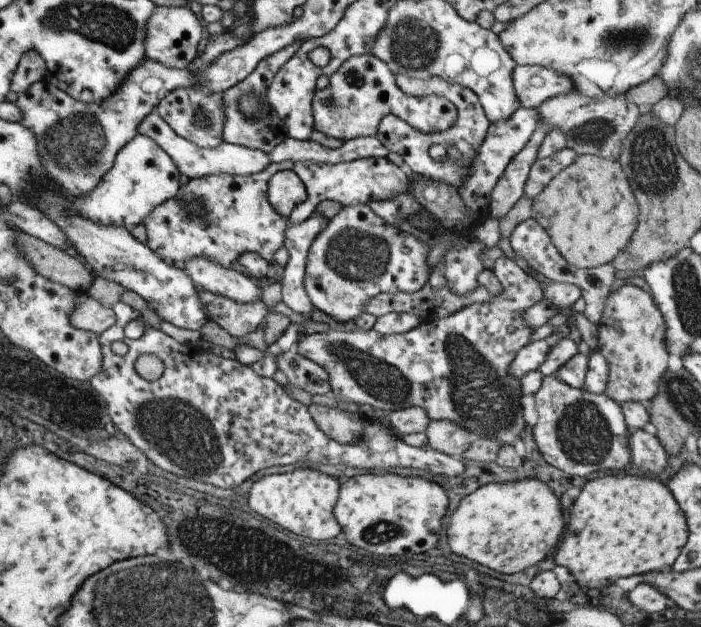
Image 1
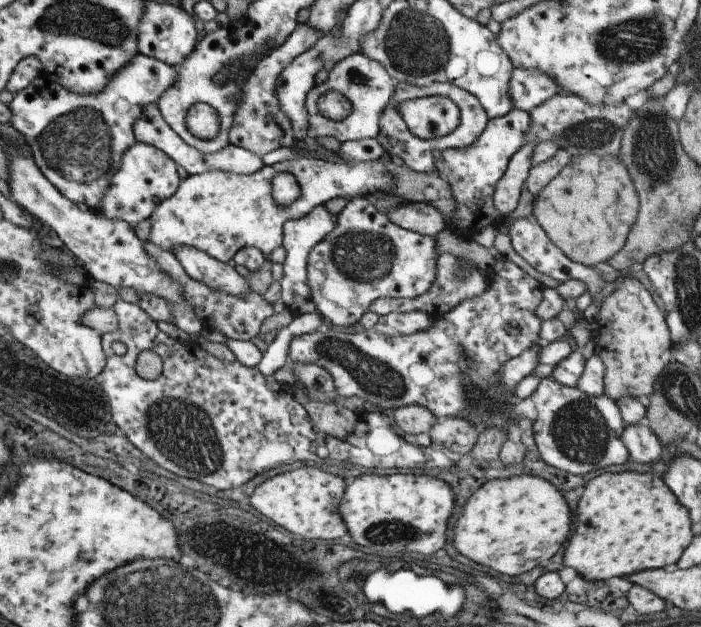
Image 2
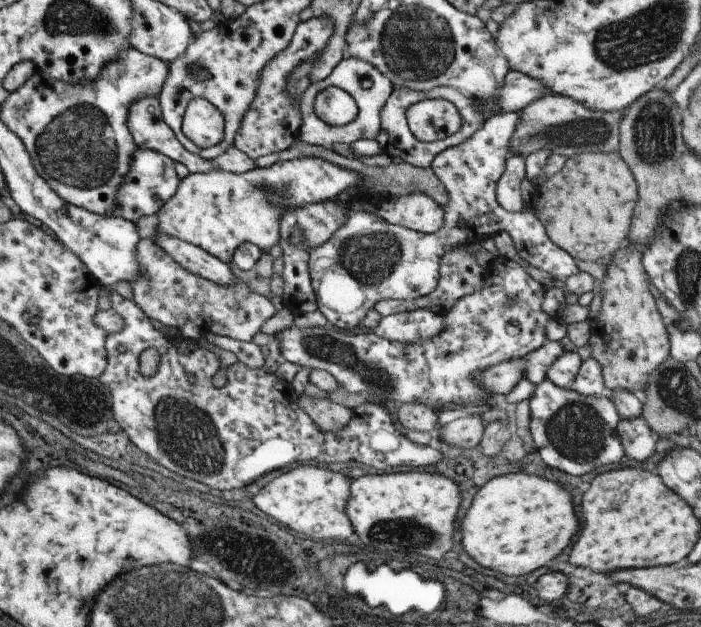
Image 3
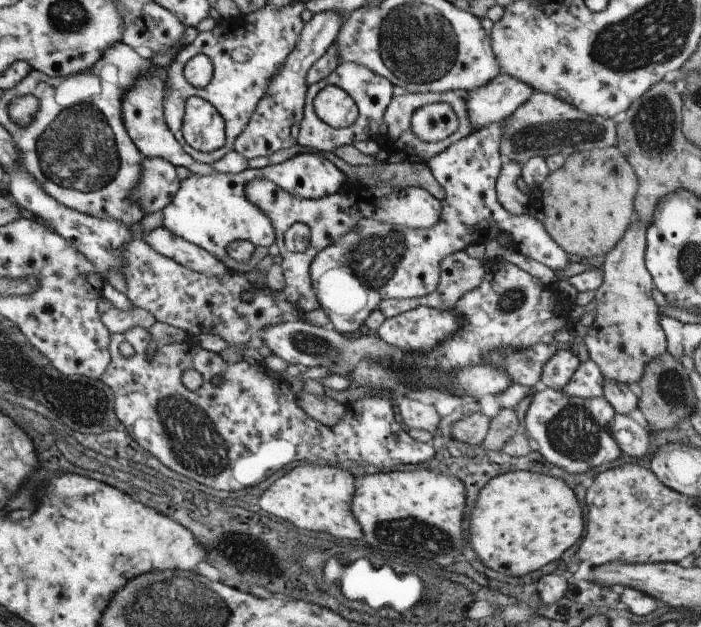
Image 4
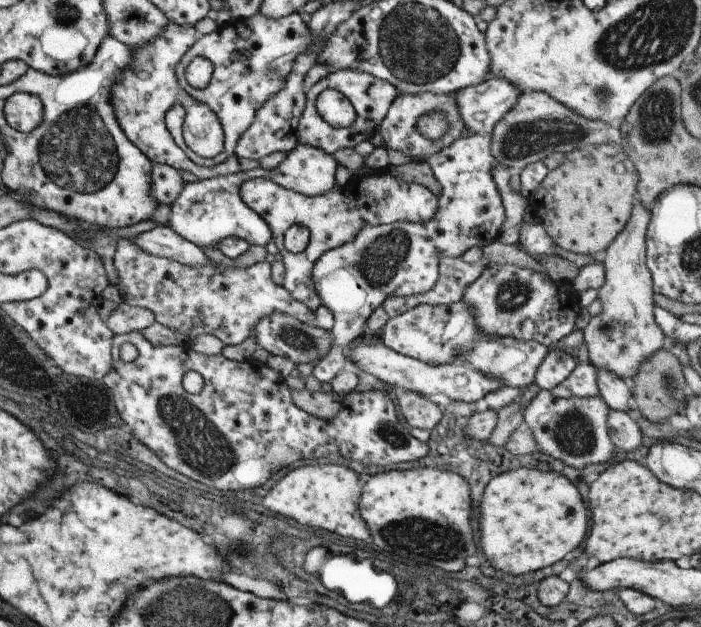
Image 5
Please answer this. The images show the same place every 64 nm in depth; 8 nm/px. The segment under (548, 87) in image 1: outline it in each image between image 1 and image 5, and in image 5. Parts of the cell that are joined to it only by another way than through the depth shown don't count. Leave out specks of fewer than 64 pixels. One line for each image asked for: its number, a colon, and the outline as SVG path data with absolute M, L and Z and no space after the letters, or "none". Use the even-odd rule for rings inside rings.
2: M513 68L509 78L509 96L515 110L531 112L555 94L561 94L561 88L547 72L537 68Z
3: M511 70L505 76L503 86L499 88L499 100L497 106L501 114L505 112L521 112L529 104L537 102L539 98L551 94L551 90L537 78L531 78L527 74L521 74L517 70Z
4: M499 74L489 82L489 86L463 94L471 126L475 130L481 130L493 122L509 118L521 104L525 104L533 96L533 92L535 90L523 80L511 78L509 74Z
5: M489 76L485 82L453 94L467 136L491 134L493 126L505 118L519 96L521 90L517 86L497 76Z

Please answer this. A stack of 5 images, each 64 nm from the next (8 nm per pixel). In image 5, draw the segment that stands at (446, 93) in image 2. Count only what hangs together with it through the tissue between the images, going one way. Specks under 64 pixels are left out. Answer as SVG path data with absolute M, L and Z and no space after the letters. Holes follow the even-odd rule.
M397 94L395 100L391 102L391 106L389 106L389 110L387 110L387 114L385 114L385 118L383 118L377 134L381 136L381 140L383 140L381 146L383 146L385 150L401 152L401 154L405 154L405 156L409 156L409 158L413 160L413 158L425 158L425 156L429 158L429 156L437 154L437 152L445 150L447 146L451 146L455 140L459 140L461 136L465 136L465 124L463 124L463 120L461 120L461 114L459 114L459 108L457 108L457 102L455 102L453 94L451 94L451 96L445 96L445 94L439 94L439 96L437 96L437 94L417 94L417 96ZM431 110L441 110L441 112L445 114L445 120L447 120L449 126L451 126L451 128L447 130L447 134L441 136L441 138L435 140L435 142L423 138L423 136L419 134L417 126L415 126L417 118L421 118L423 114L427 114L427 112L431 112Z

